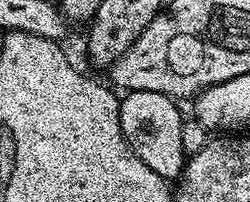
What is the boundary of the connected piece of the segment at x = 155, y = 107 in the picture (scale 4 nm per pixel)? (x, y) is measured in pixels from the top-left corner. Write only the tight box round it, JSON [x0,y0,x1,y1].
[119,91,187,181]

